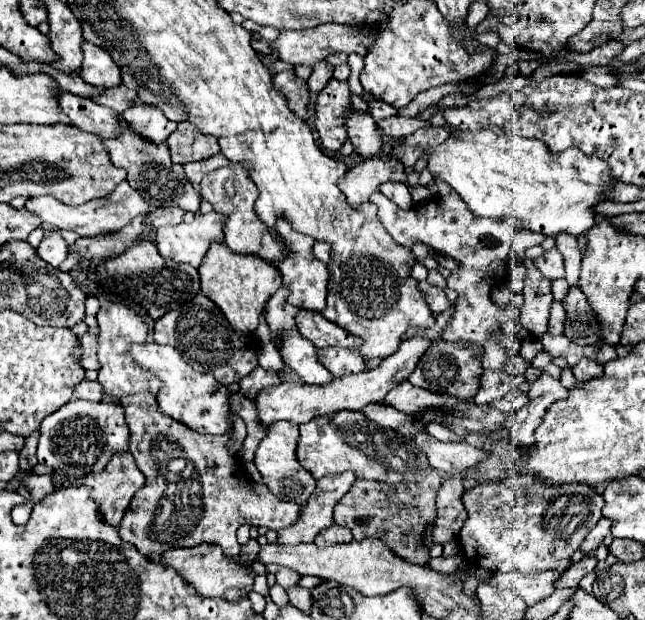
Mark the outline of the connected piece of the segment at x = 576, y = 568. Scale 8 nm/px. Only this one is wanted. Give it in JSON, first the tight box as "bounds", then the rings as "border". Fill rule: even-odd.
{"bounds":[554,556,598,588],"border":[[[584,556],[582,560],[574,562],[574,564],[558,578],[558,582],[554,582],[554,586],[556,586],[556,588],[576,588],[578,582],[582,580],[582,576],[586,576],[588,572],[594,570],[596,562],[598,562],[598,560],[596,560],[594,556]]]}

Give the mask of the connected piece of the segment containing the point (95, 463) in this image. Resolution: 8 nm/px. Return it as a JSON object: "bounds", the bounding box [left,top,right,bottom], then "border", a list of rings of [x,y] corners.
{"bounds":[38,398,130,478],"border":[[[72,398],[40,424],[38,462],[50,466],[56,474],[84,478],[90,472],[102,472],[116,452],[128,450],[130,432],[124,422],[124,410],[114,402],[86,402]]]}

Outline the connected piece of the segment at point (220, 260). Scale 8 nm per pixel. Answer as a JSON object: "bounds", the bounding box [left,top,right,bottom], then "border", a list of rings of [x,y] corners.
{"bounds":[198,242,282,332],"border":[[[214,242],[210,246],[198,274],[202,292],[224,312],[226,320],[230,320],[232,326],[242,332],[256,330],[266,298],[270,298],[270,294],[274,294],[274,290],[278,290],[282,284],[282,274],[276,266],[254,254],[236,254],[224,242]]]}

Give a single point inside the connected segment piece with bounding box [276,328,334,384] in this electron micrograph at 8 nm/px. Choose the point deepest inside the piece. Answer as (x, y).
(300, 354)

